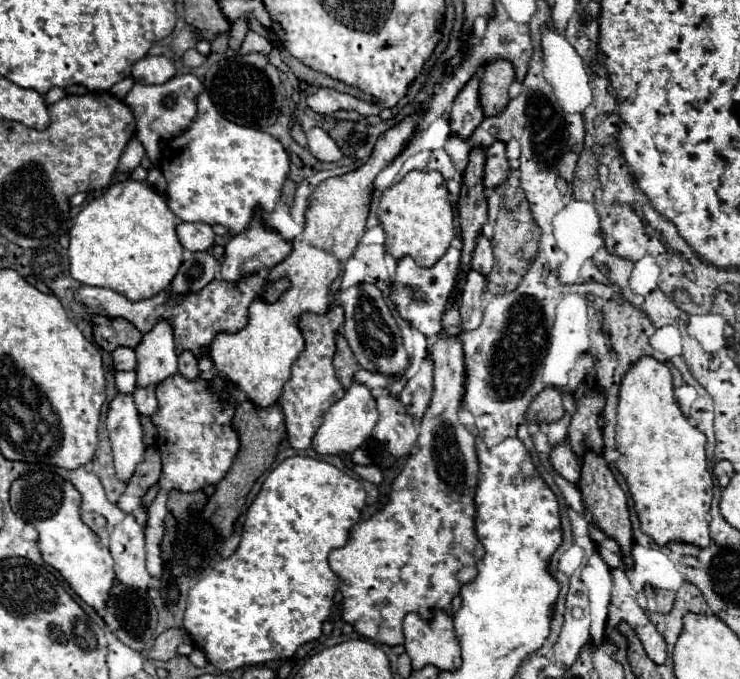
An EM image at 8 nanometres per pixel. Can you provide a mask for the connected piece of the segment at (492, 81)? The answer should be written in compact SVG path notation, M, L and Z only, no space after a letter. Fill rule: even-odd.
M493 61L485 67L479 79L479 103L485 117L499 115L509 103L509 85L515 79L513 65L509 61Z

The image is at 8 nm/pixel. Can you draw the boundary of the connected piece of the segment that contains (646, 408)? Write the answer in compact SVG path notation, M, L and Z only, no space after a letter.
M643 357L627 371L621 383L615 430L617 451L621 453L615 467L629 485L635 511L641 521L641 531L659 545L681 541L705 549L711 541L707 513L713 497L713 477L707 473L705 459L705 435L681 413L673 397L671 371L665 363L659 363L653 357Z

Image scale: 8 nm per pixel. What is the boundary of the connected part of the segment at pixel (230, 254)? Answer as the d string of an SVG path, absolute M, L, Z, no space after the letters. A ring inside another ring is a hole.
M255 217L251 221L251 225L243 233L231 237L231 241L227 243L227 247L225 247L225 259L221 263L221 279L225 279L227 283L235 283L235 281L239 281L245 275L253 275L253 273L259 273L259 271L275 267L289 253L291 253L291 243L285 241L279 233L269 231L261 223L261 217Z

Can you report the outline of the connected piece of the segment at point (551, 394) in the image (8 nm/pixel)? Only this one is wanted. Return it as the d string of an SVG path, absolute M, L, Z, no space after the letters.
M547 387L533 399L525 417L529 423L551 423L561 419L563 415L565 415L565 409L563 409L561 393L553 387Z

